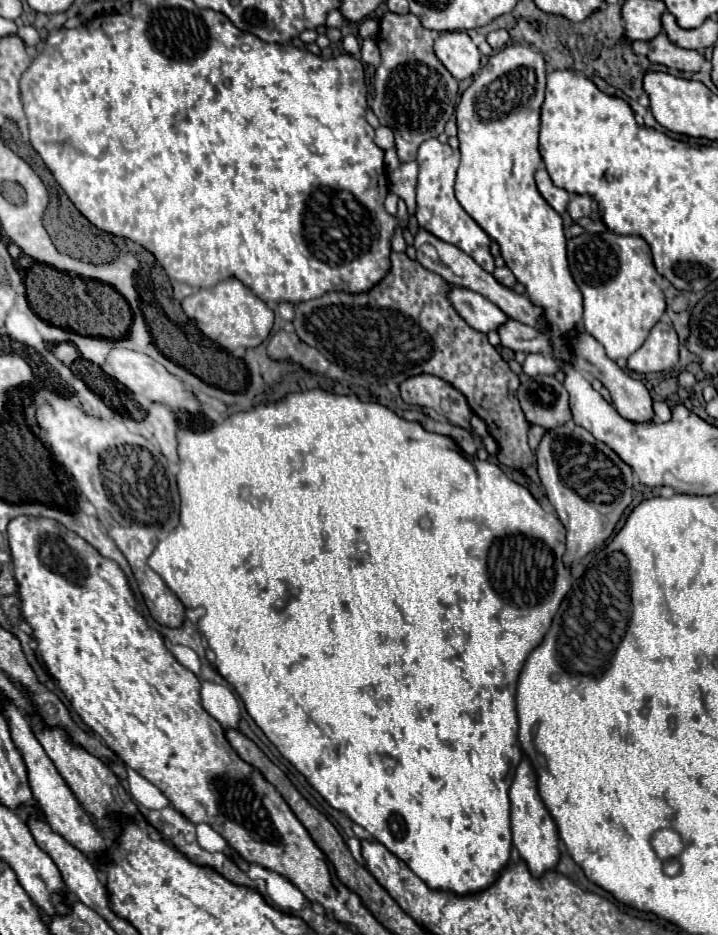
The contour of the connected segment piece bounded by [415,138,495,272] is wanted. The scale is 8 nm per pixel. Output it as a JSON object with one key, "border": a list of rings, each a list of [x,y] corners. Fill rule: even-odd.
{"border":[[[437,138],[425,140],[419,146],[417,154],[417,164],[419,164],[419,180],[417,180],[417,222],[421,228],[429,230],[437,238],[455,244],[463,252],[467,252],[483,270],[493,272],[495,270],[495,260],[489,252],[491,238],[483,228],[463,210],[463,206],[457,202],[453,184],[455,184],[455,172],[459,166],[459,150],[453,150],[449,144],[441,144]]]}

